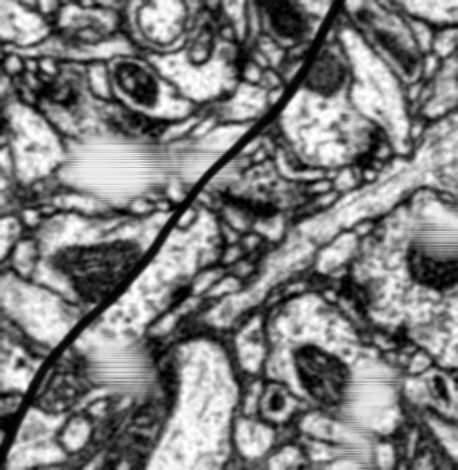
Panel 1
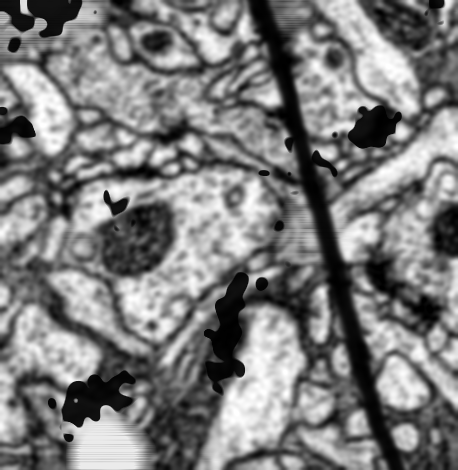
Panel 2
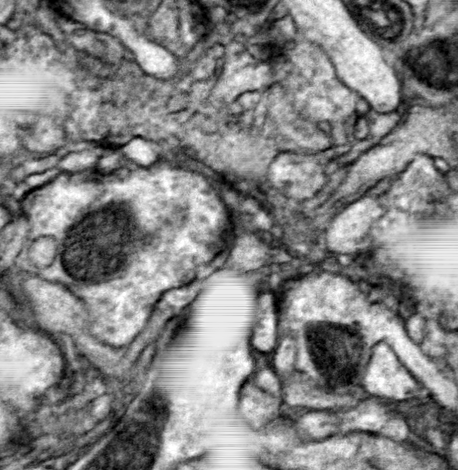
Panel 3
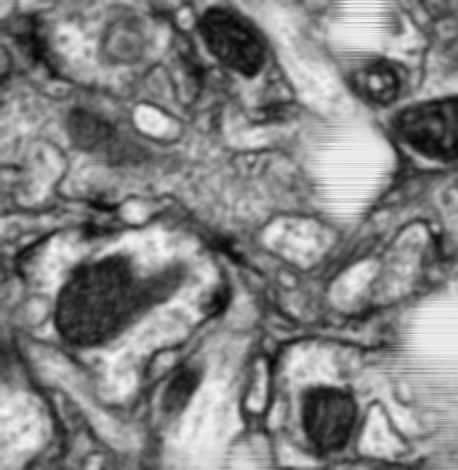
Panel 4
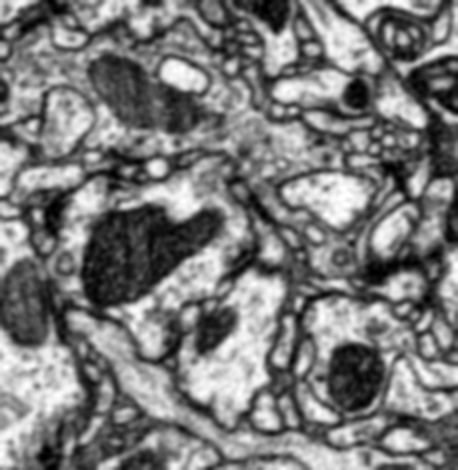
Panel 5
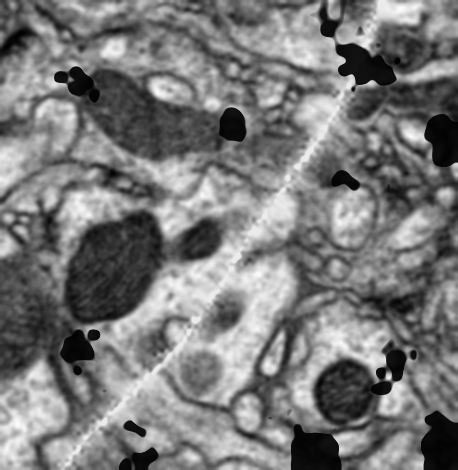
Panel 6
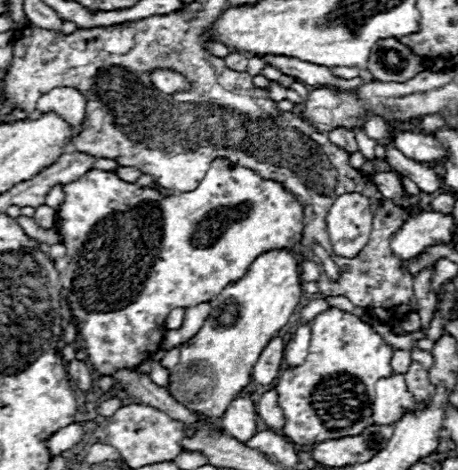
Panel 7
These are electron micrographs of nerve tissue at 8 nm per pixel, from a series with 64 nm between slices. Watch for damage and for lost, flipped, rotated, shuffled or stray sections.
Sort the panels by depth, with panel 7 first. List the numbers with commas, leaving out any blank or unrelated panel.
7, 6, 5, 4, 3, 2, 1

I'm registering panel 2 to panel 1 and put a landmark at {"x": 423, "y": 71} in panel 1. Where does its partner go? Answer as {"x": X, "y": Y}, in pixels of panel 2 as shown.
{"x": 435, "y": 45}

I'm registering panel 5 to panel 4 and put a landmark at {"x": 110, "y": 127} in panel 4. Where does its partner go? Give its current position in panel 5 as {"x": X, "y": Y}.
{"x": 137, "y": 81}

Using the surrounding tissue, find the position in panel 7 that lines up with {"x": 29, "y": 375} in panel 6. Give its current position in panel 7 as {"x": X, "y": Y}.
{"x": 34, "y": 367}

